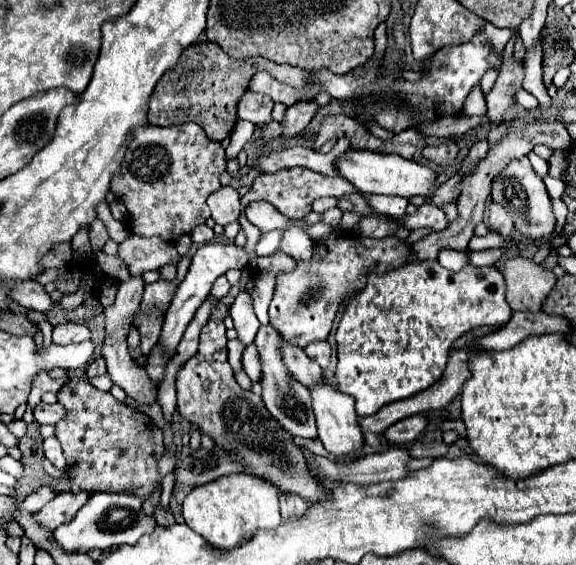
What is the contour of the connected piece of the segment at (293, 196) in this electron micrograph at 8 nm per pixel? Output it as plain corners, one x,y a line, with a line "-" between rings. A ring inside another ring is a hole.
292,167
292,169
280,169
276,173
266,173
266,175
260,175
254,179
254,185
252,189
241,198
241,213
238,221
246,233
246,249
252,251
254,245
258,243
260,235
262,233
256,233
256,227
252,227
252,224
245,216
245,208
248,203
252,201
268,201
272,203
282,215
286,215
288,219
302,219
302,215
308,215
310,213
310,205
316,197
324,197
324,195
332,195
332,197
342,197
342,195
348,195
356,191
348,181
344,181
342,177
324,177
322,173
316,173
316,171
310,171
310,169
304,169
304,167

